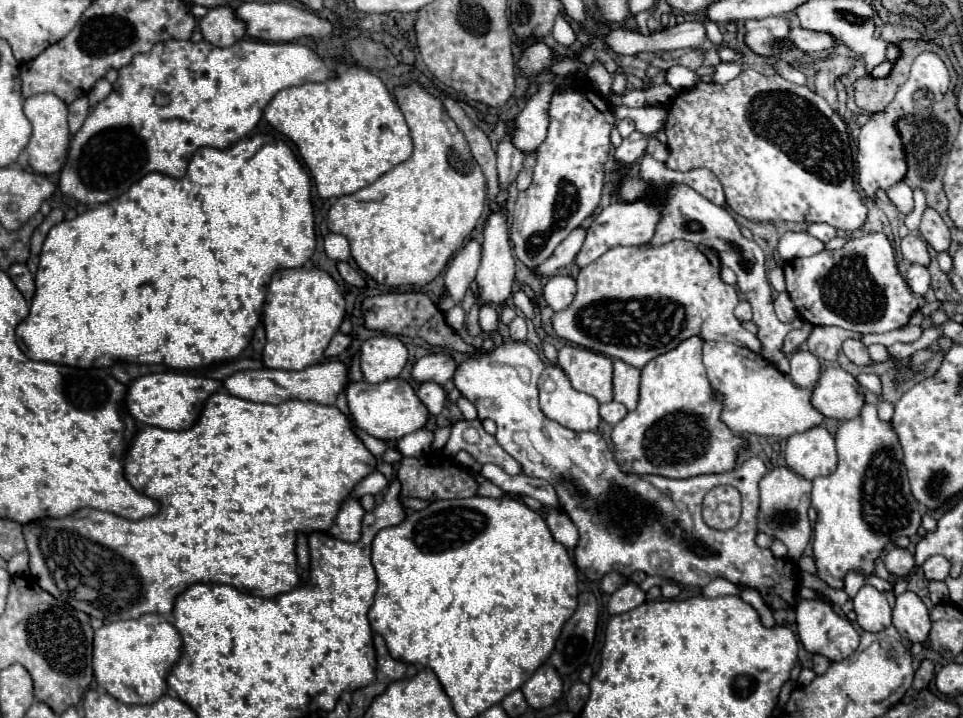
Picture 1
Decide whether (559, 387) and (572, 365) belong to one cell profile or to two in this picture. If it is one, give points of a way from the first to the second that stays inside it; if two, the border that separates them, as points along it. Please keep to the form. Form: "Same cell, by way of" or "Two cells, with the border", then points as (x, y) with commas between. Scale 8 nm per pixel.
Two cells, with the border (560, 367), (577, 391), (592, 395), (600, 404)

